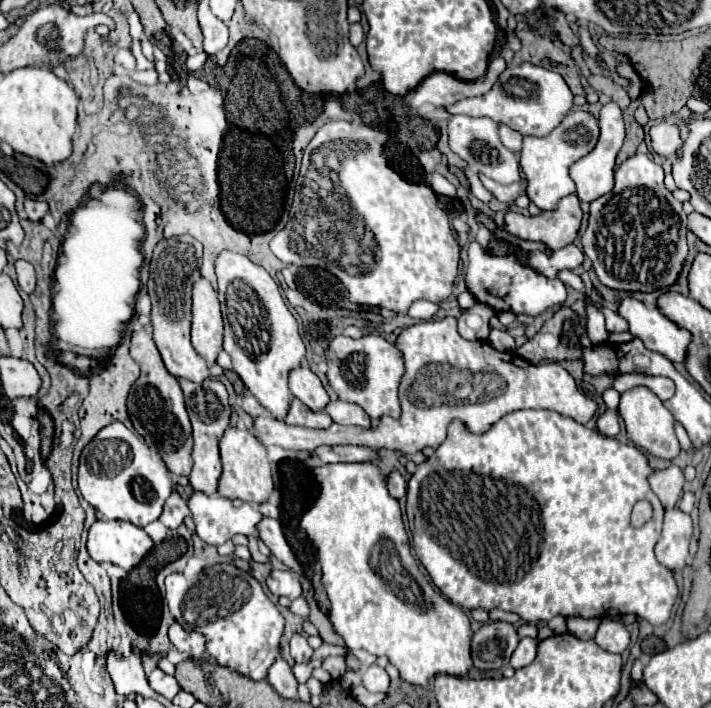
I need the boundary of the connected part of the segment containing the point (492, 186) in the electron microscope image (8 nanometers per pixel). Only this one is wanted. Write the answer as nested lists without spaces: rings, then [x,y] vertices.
[[[479,174],[479,178],[481,178],[483,186],[485,186],[499,202],[505,202],[505,204],[515,202],[515,200],[517,200],[519,196],[523,196],[525,190],[527,190],[527,180],[525,180],[525,178],[521,178],[519,182],[509,184],[509,186],[503,186],[503,184],[499,184],[499,182],[483,176],[483,174]]]

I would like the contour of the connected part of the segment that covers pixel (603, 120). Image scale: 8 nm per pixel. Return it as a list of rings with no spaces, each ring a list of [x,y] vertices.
[[[609,102],[601,108],[599,112],[599,128],[601,128],[601,136],[599,142],[595,144],[595,148],[583,156],[581,160],[577,160],[571,168],[569,168],[569,176],[575,182],[575,196],[581,202],[593,202],[599,196],[607,194],[613,190],[613,166],[615,166],[615,156],[623,146],[623,138],[625,138],[625,128],[623,128],[623,114],[619,110],[619,106],[615,102]]]

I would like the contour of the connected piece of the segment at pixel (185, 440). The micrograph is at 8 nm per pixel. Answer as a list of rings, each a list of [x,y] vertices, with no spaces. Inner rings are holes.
[[[143,326],[135,330],[131,336],[131,358],[141,366],[141,376],[133,384],[129,398],[127,398],[127,412],[131,416],[133,428],[145,438],[145,442],[161,454],[167,468],[177,476],[189,476],[193,458],[193,438],[191,438],[191,424],[183,402],[183,392],[175,376],[165,372],[165,364],[159,356],[159,350],[151,336],[151,326]]]

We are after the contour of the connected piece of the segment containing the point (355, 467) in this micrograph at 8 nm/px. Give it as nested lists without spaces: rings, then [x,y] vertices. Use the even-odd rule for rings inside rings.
[[[359,462],[359,464],[323,464],[323,466],[317,466],[313,468],[313,476],[319,484],[319,492],[311,504],[311,508],[303,514],[301,522],[299,522],[299,528],[301,532],[305,532],[307,536],[307,542],[311,546],[315,546],[317,550],[317,560],[321,564],[321,584],[325,586],[327,590],[327,596],[331,600],[331,607],[329,609],[329,620],[331,620],[331,626],[335,630],[335,634],[339,634],[343,638],[343,642],[349,646],[349,648],[363,648],[371,654],[377,654],[377,656],[387,656],[391,664],[395,664],[399,668],[399,674],[403,680],[411,682],[411,684],[419,684],[419,686],[425,686],[429,682],[429,678],[437,676],[437,674],[451,674],[451,676],[465,676],[467,670],[473,666],[471,662],[471,652],[469,652],[469,644],[471,644],[471,626],[469,626],[469,616],[453,602],[449,602],[441,592],[435,592],[435,586],[419,572],[419,564],[415,562],[413,554],[411,554],[411,546],[409,546],[409,538],[407,538],[407,532],[403,528],[403,514],[401,514],[401,508],[399,508],[399,500],[393,498],[387,490],[387,482],[385,482],[385,474],[381,472],[381,468],[373,462]],[[409,582],[415,582],[415,602],[409,602],[405,600],[405,588],[409,586]]]

